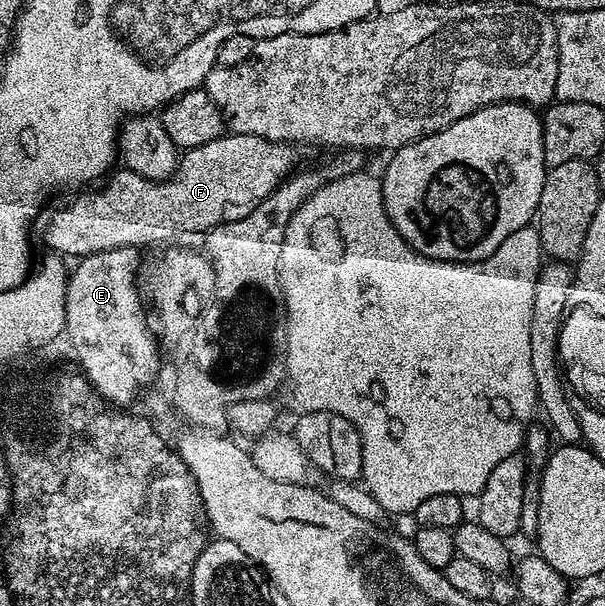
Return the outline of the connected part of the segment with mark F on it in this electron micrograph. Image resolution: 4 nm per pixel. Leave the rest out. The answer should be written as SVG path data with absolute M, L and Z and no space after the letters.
M231 132L209 144L201 144L186 151L182 155L181 165L170 180L145 178L121 170L101 190L83 196L76 195L75 200L52 214L45 230L47 248L67 258L80 258L115 247L144 248L147 244L165 242L174 234L183 234L186 230L210 232L224 222L235 222L243 218L258 202L264 202L277 187L282 186L298 167L295 165L299 162L299 150L298 145L289 142L271 142L261 136Z

